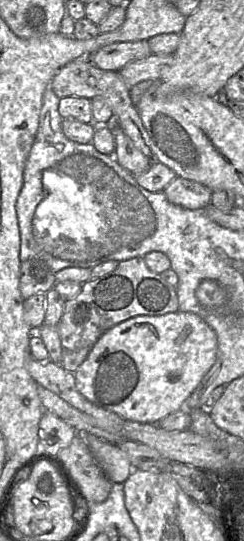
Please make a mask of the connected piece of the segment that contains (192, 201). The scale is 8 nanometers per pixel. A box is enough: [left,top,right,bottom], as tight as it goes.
[164,176,213,210]

